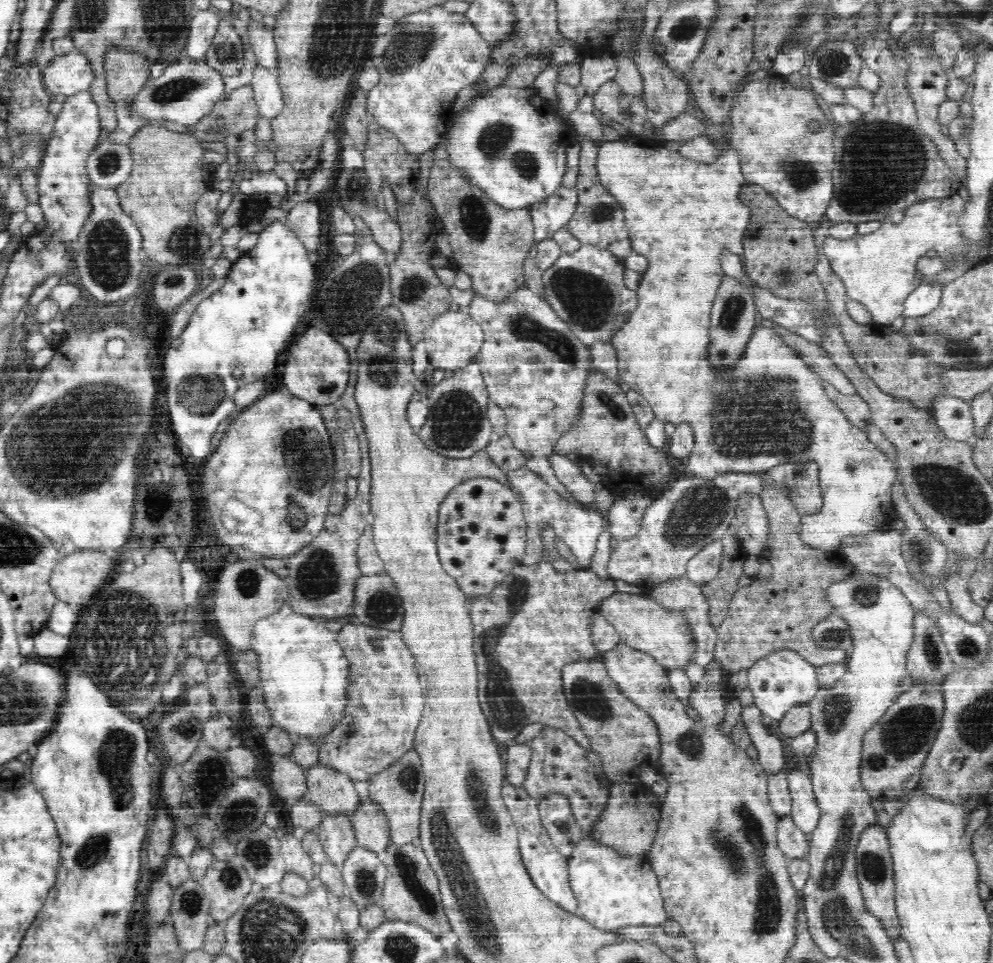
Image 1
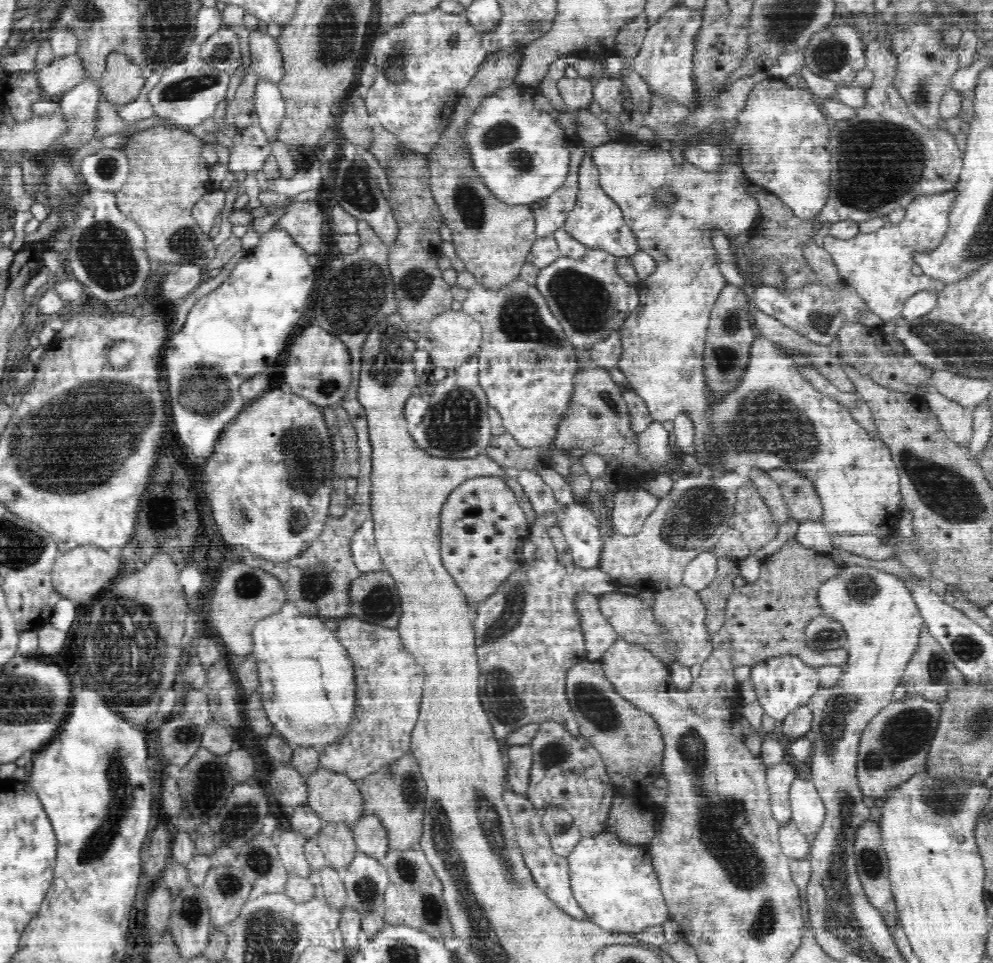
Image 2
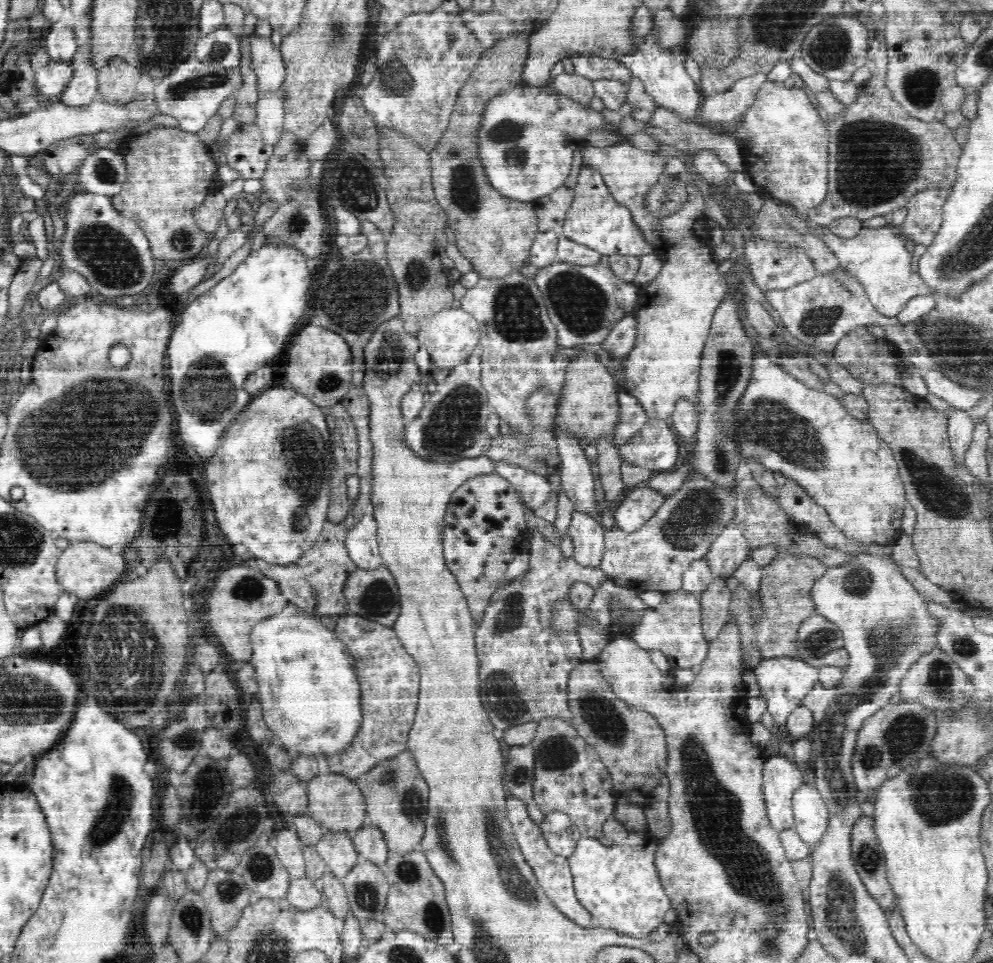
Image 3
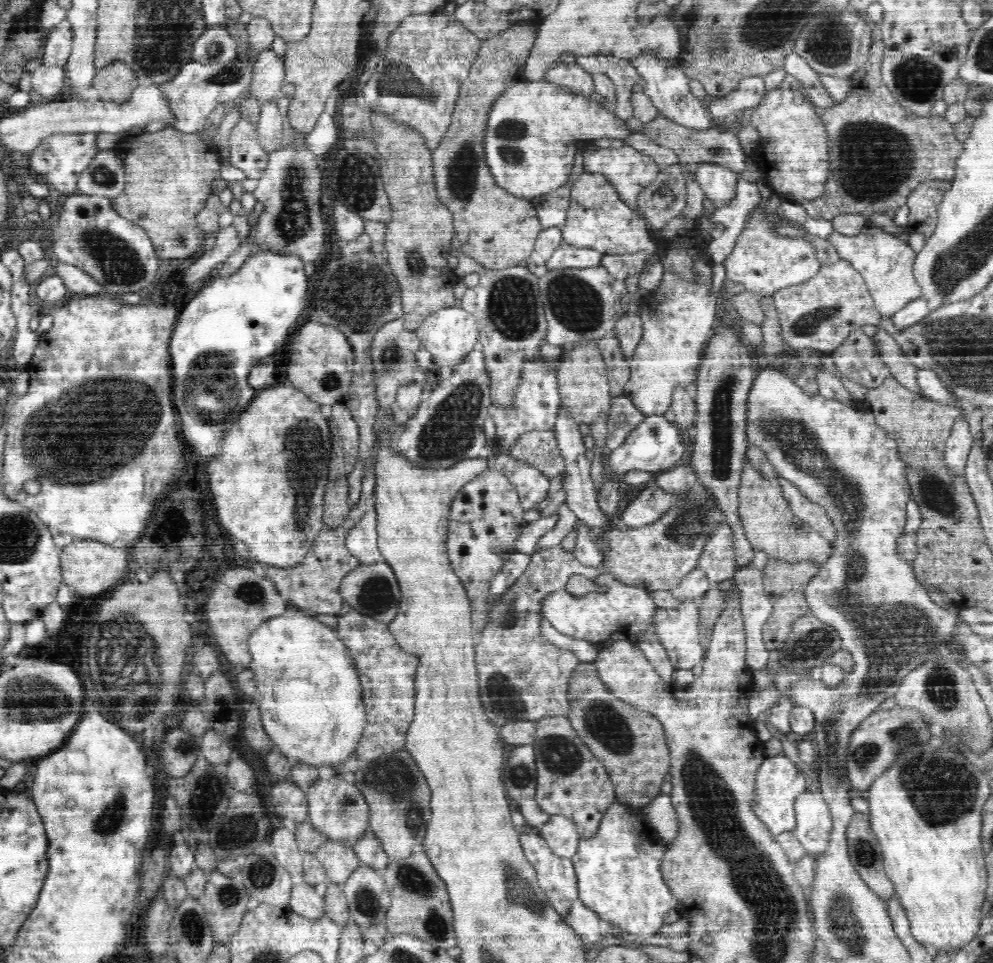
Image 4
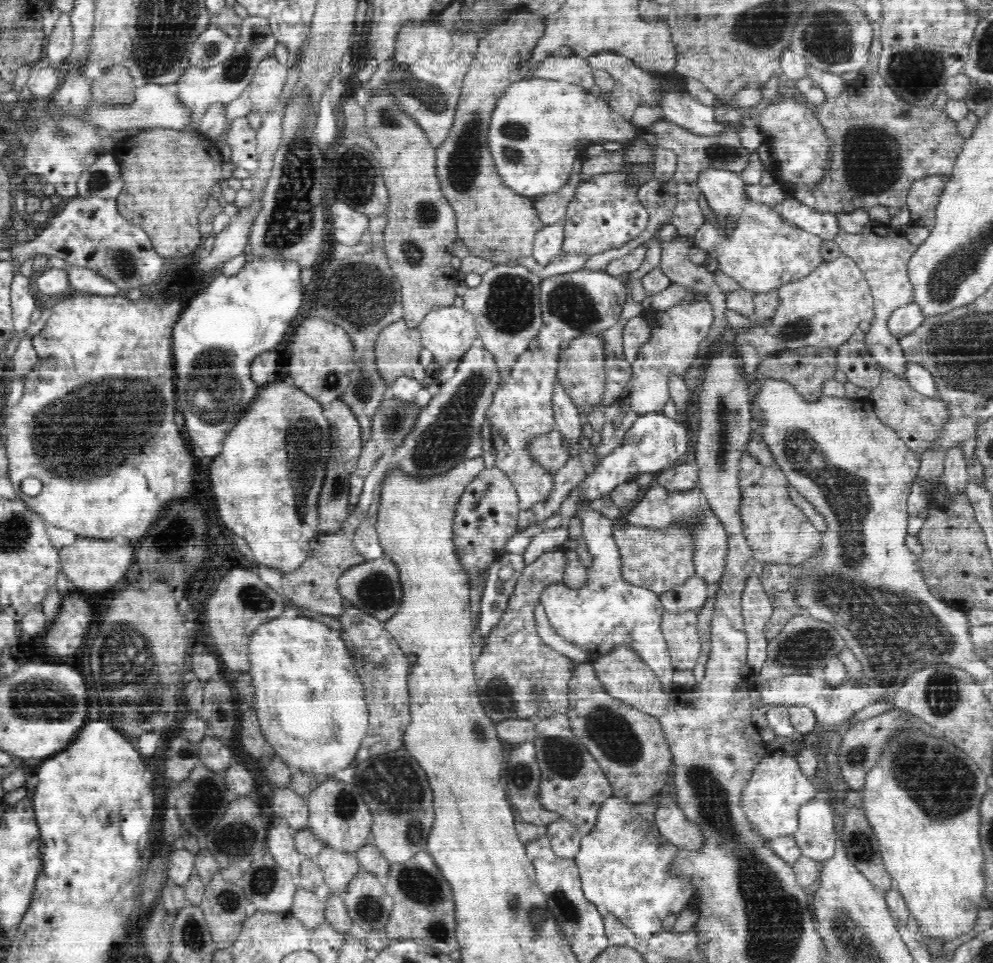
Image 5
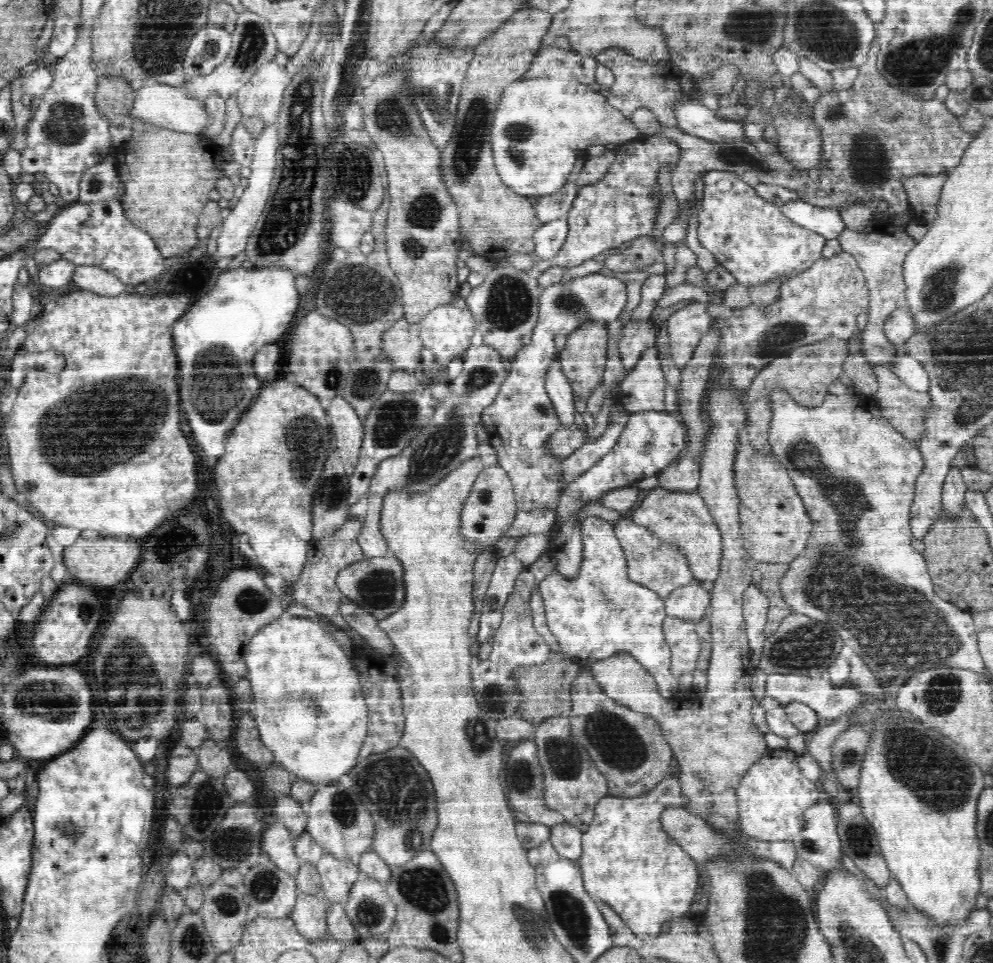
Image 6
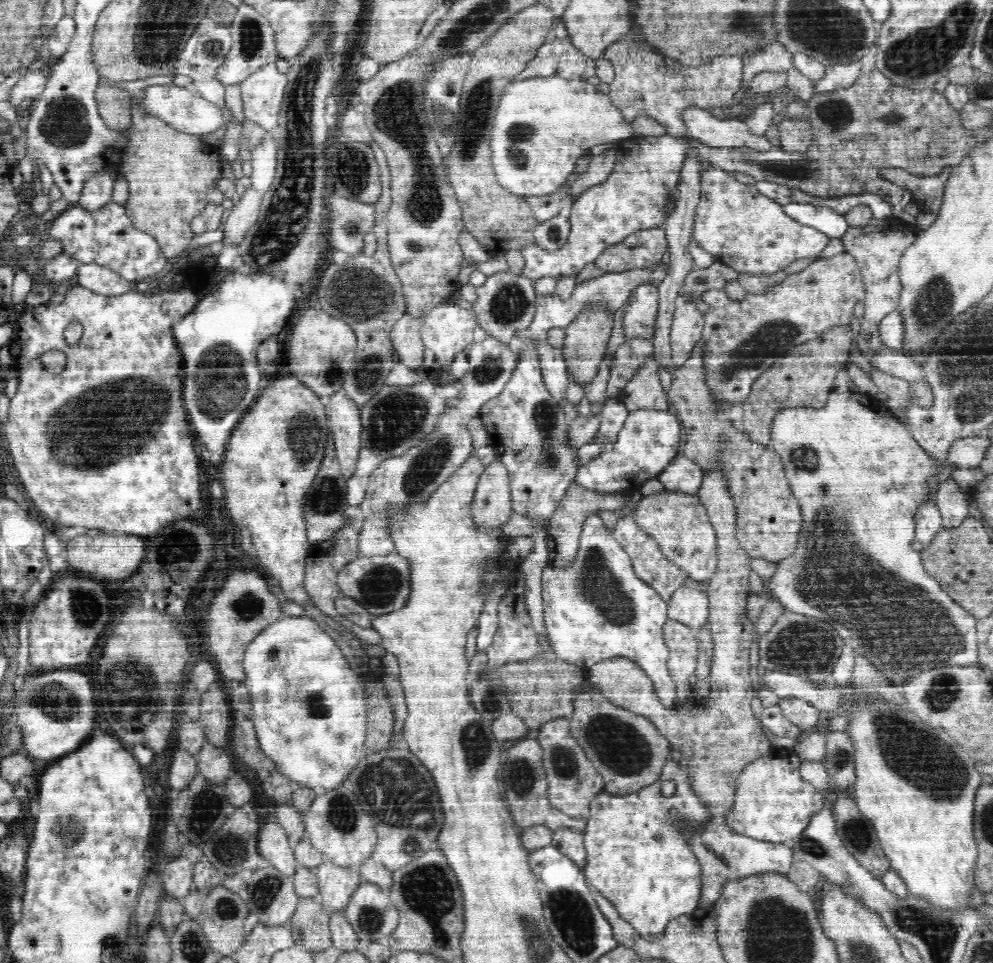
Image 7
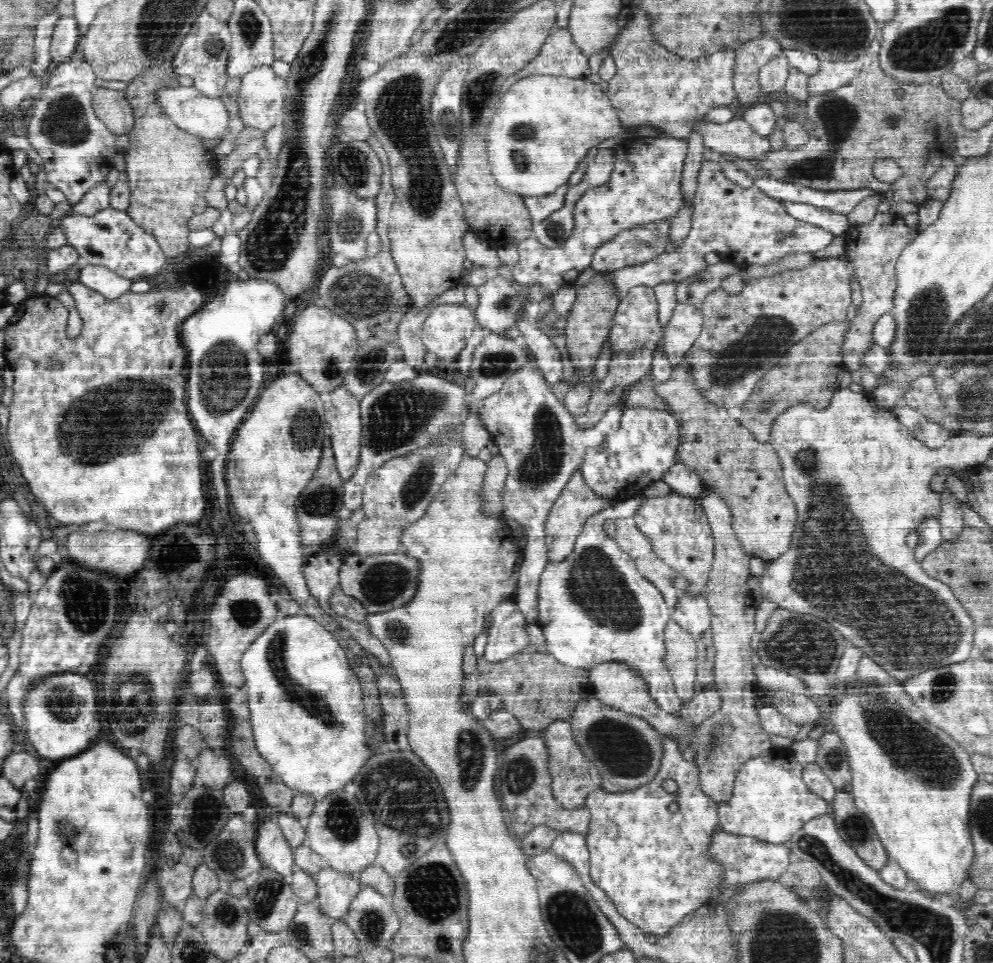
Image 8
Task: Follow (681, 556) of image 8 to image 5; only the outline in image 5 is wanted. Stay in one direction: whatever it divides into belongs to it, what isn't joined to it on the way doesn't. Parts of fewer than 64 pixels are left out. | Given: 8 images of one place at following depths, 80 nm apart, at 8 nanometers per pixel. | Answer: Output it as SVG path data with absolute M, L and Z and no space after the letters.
M652 484L644 494L644 498L628 512L626 524L640 528L654 530L668 530L668 526L687 526L693 530L692 552L695 574L698 574L706 582L719 582L724 577L728 557L728 534L721 525L720 520L710 510L704 500L700 488L687 491L669 491L668 489Z

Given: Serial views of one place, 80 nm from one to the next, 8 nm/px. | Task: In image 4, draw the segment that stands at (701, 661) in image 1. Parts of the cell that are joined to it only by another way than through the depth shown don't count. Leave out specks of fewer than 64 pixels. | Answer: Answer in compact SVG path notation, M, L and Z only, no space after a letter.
M684 602L674 609L658 608L654 627L675 669L691 670L705 657L696 602Z

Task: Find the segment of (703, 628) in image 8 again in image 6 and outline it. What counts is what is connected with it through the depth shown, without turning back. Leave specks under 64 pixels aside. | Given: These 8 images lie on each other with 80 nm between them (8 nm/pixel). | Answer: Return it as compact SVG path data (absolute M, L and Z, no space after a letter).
M698 580L672 591L664 599L668 617L686 621L700 621L708 614L711 593Z

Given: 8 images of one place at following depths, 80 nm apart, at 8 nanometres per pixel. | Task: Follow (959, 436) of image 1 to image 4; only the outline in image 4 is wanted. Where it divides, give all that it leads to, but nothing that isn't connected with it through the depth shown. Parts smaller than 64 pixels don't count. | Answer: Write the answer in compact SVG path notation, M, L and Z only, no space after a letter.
M964 420L954 421L943 454L948 473L952 471L954 475L962 475L964 477L971 446L972 434L970 433L968 422Z

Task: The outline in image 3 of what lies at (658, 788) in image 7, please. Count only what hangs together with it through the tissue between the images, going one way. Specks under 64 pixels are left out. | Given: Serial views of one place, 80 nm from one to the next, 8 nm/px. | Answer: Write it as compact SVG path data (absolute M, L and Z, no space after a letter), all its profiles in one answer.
M614 814L604 822L601 834L600 838L581 837L574 852L567 857L576 896L580 904L592 915L595 927L629 934L634 938L647 939L659 924L664 923L663 918L671 908L671 899L665 893L659 874L656 872L656 866L654 866L658 837L654 837L649 830L644 830L644 832L627 830L627 827L624 827Z

